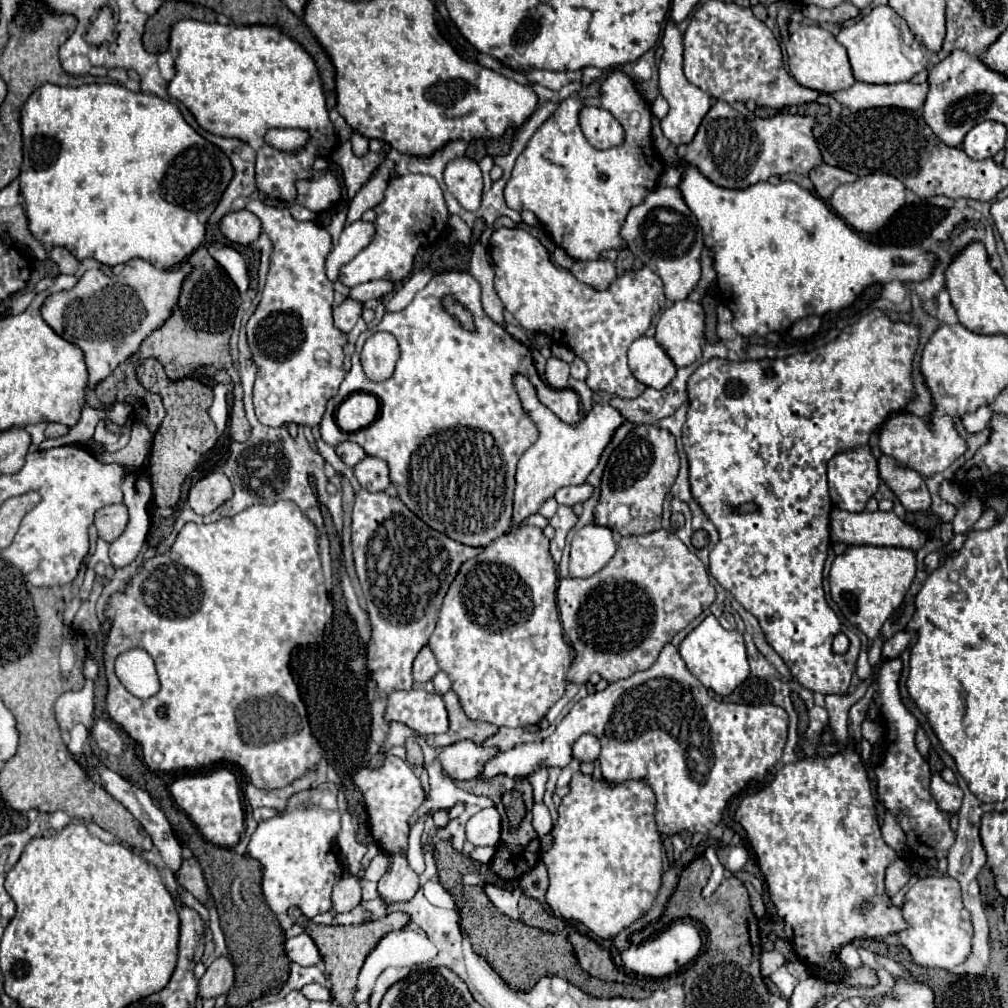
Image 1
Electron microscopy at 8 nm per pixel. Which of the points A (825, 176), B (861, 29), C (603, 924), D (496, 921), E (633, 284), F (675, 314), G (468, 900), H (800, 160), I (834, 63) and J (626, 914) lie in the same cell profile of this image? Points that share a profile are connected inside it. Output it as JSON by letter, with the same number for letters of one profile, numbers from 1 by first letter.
{"A":1,"B":2,"C":3,"D":4,"E":5,"F":6,"G":4,"H":7,"I":8,"J":3}

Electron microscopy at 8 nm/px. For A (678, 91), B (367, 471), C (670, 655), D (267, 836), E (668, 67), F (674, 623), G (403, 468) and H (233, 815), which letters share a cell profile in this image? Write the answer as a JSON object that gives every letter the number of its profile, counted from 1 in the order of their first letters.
{"A":1,"B":2,"C":3,"D":4,"E":1,"F":5,"G":6,"H":7}

